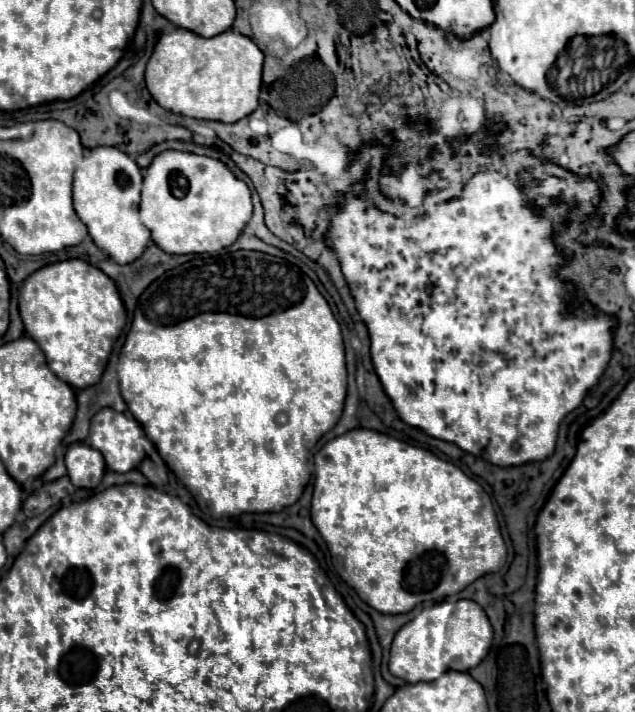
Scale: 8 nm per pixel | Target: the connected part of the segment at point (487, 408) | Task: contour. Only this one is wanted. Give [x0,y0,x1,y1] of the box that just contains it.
[327,171,615,467]

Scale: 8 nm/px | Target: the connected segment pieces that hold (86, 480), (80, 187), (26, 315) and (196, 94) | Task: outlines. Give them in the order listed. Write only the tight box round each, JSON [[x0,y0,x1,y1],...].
[[65,443,105,489],[73,147,151,265],[19,259,127,389],[145,29,261,123]]

